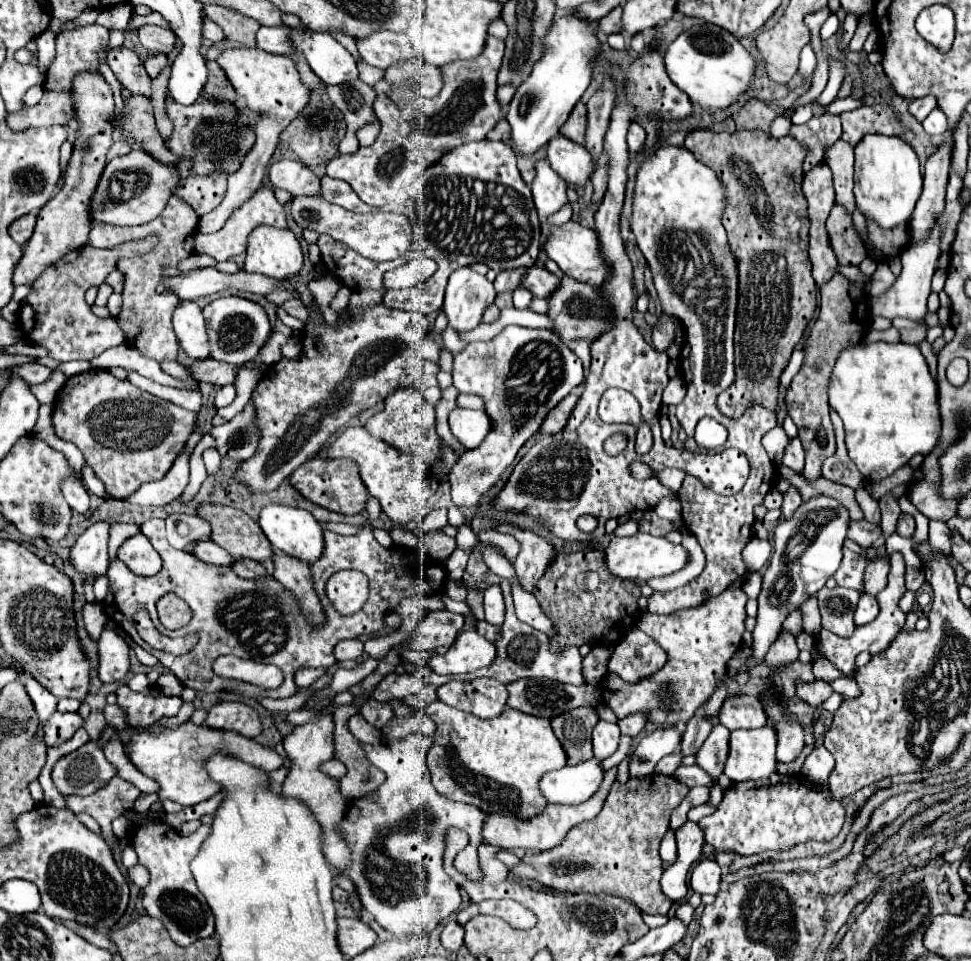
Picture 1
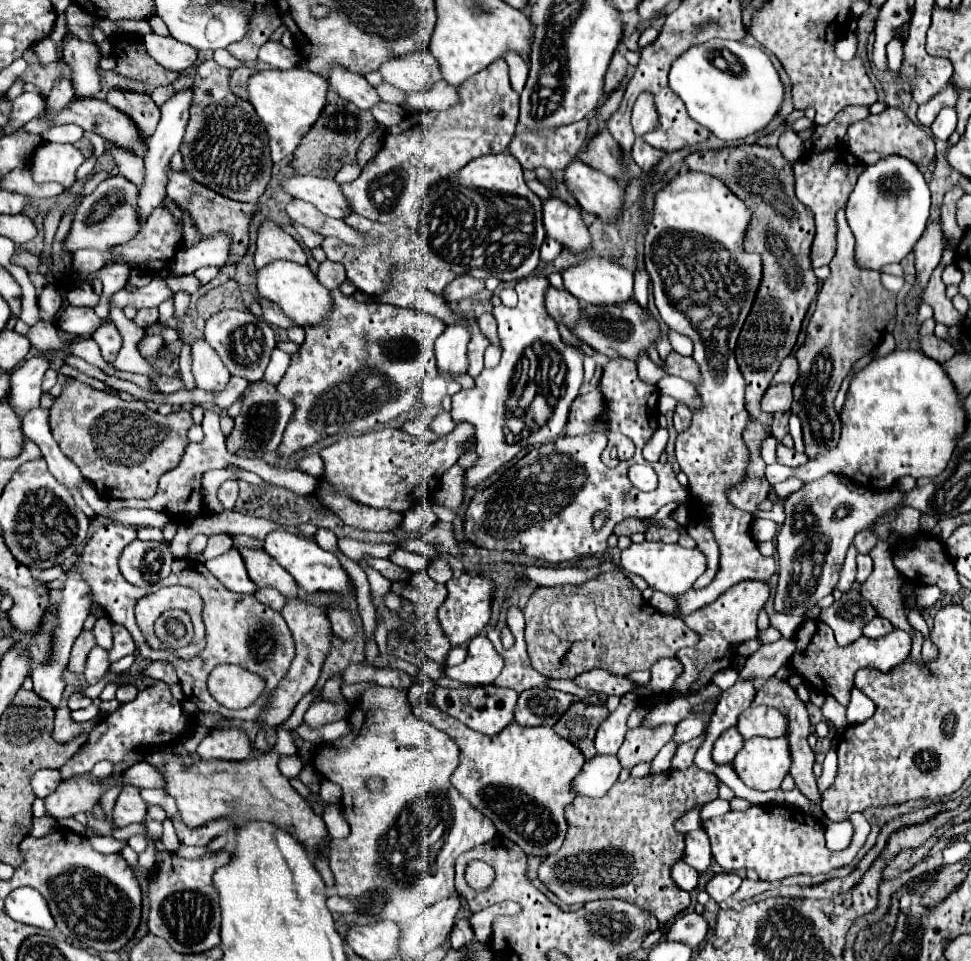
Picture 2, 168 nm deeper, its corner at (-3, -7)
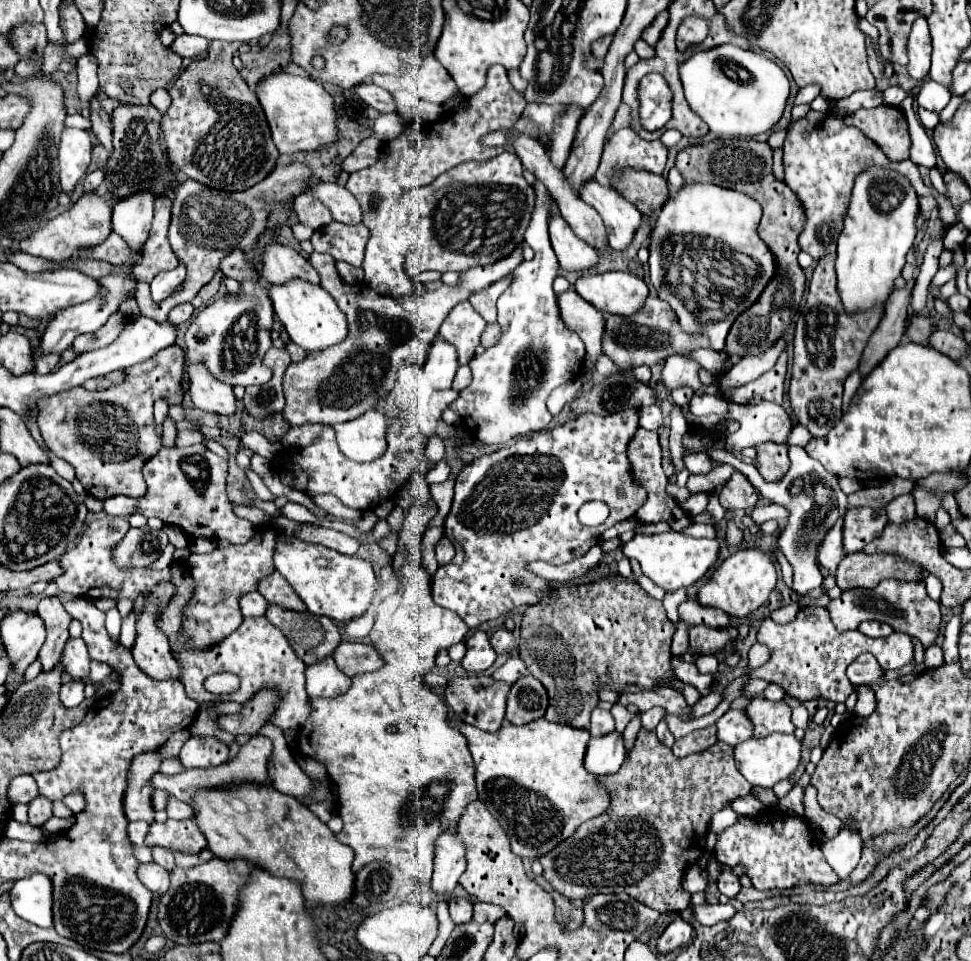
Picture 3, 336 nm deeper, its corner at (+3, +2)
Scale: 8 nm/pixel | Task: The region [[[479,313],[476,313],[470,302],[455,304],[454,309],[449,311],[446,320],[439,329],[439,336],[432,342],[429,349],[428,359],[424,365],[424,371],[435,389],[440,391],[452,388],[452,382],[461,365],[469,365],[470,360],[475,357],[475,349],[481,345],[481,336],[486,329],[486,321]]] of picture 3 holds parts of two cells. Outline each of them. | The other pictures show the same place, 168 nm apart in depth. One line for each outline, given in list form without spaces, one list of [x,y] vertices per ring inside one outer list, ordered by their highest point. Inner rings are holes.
[[[470,302],[455,304],[439,329],[439,336],[456,348],[458,363],[469,365],[475,357],[475,349],[481,345],[481,336],[486,329],[486,321],[476,313]]]
[[[437,336],[429,349],[424,371],[435,389],[440,391],[452,388],[452,382],[459,368],[456,348],[445,339]]]

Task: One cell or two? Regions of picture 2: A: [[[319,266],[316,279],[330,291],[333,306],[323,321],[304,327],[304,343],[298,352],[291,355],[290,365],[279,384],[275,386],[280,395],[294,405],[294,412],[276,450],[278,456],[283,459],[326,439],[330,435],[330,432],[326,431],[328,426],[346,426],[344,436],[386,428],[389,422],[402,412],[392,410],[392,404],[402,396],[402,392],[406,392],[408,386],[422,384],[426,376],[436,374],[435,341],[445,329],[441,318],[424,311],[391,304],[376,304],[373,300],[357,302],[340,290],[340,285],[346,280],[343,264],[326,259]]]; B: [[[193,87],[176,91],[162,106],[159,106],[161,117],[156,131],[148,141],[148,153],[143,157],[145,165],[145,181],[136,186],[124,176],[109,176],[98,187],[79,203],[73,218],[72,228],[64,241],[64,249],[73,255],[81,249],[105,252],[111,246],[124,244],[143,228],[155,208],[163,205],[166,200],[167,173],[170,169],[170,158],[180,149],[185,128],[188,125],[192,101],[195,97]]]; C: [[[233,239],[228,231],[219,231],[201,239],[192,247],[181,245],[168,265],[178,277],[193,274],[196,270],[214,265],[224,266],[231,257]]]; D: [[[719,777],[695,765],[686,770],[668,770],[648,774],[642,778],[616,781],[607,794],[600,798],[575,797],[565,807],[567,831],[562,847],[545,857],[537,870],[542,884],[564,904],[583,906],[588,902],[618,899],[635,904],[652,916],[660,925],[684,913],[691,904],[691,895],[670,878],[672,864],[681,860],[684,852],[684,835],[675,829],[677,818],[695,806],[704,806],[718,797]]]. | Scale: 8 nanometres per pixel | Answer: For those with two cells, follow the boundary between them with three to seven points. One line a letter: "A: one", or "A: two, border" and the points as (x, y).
A: one
B: two, border (139, 187), (139, 193), (136, 197), (136, 212), (143, 222)
C: one
D: one

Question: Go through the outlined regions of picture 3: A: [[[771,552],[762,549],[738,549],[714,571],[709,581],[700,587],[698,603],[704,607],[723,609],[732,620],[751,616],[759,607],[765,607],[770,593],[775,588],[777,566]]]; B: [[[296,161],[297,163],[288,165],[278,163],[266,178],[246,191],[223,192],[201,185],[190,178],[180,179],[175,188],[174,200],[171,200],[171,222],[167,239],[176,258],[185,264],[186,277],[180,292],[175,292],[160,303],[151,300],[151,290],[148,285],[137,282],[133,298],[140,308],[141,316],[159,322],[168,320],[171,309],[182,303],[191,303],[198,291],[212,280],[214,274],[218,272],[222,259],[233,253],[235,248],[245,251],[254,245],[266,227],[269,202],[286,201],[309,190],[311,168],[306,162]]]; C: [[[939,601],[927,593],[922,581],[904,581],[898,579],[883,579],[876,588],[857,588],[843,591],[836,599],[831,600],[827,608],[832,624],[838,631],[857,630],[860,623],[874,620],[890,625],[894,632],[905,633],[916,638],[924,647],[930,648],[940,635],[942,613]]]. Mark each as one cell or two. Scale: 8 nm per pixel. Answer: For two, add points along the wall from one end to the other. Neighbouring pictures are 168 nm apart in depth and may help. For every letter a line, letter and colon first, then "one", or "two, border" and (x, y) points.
A: one
B: one
C: one

